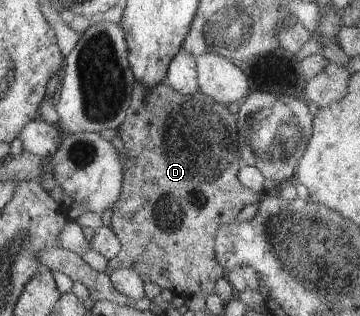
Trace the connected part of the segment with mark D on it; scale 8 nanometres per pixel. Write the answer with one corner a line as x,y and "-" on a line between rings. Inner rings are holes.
135,80
133,85
131,102
127,109
125,120
121,123
118,129
118,135
122,137
125,143
126,152
121,155
123,163
123,184
120,192
120,197
116,200
116,203
111,207
112,217
111,225
112,231
116,234
116,237
120,240
121,250
118,255
115,255
109,260
107,269
108,272
118,268
128,268
134,270
141,278
142,281
147,284
148,282
154,282
159,285
162,290
173,291
175,295
183,298
184,300
191,297
207,297
207,295
214,294
214,285
219,277
225,277
225,269
213,260
215,251
215,237
218,228
222,224
228,224
234,221
234,218
243,207
246,207
250,203
259,203
262,195
257,194
255,191
248,189
245,185
242,185
238,179
237,173
241,168
242,163
240,161
240,151
238,151
238,135
236,135
236,123
234,123
234,115
224,107
214,101
211,97
204,95
202,92
195,93
194,95
182,95
177,91
174,91
169,85
166,85
163,81
156,84
153,88
147,88
143,86
138,80

